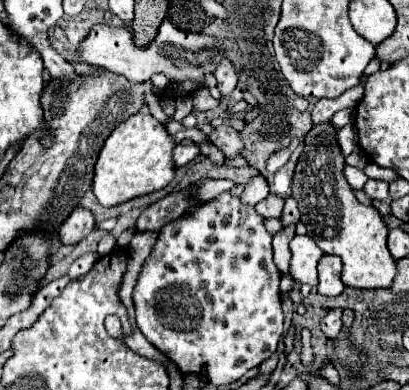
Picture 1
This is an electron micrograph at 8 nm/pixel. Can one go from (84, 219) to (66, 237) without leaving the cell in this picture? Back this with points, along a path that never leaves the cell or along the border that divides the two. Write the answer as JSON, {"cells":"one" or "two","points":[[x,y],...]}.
{"cells":"one","points":[[70,225]]}

